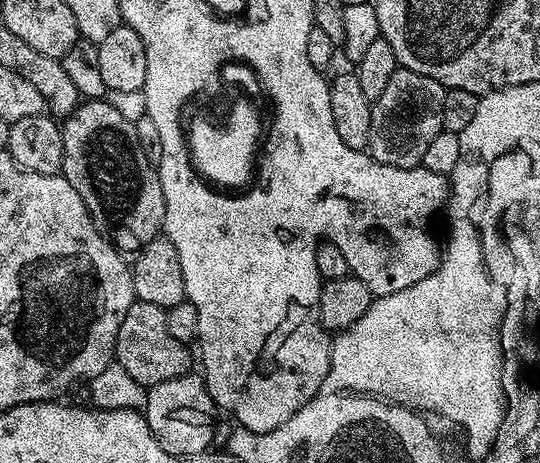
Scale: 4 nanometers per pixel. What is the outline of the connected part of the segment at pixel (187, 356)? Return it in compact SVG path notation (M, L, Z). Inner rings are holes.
M133 300L130 310L126 310L126 318L122 318L122 326L118 326L114 360L122 366L122 370L126 370L126 374L130 374L130 378L134 378L134 382L151 386L166 382L170 378L189 375L191 368L188 367L194 364L194 356L188 351L166 327L165 309L150 302Z

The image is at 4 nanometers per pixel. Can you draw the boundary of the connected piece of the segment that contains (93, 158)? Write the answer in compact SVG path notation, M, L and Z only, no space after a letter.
M85 99L77 104L70 115L63 117L60 133L64 151L62 174L70 182L70 186L78 190L92 221L121 253L139 253L153 238L161 235L166 202L157 165L151 164L146 154L142 154L135 123L122 118L122 114L118 114L118 110L114 110L114 106L110 106L107 99Z

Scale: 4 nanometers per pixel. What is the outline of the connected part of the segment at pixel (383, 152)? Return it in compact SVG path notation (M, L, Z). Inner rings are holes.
M397 67L394 78L382 90L382 98L372 105L370 118L370 142L367 151L380 164L399 168L419 168L430 141L444 131L442 126L442 102L444 85L426 74L418 74L409 68Z

